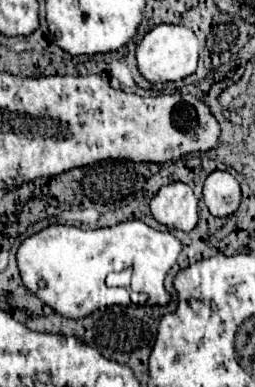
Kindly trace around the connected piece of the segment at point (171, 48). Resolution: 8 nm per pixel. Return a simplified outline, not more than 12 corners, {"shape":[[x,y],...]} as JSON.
{"shape":[[159,24],[137,44],[149,82],[171,82],[197,68],[193,30]]}

